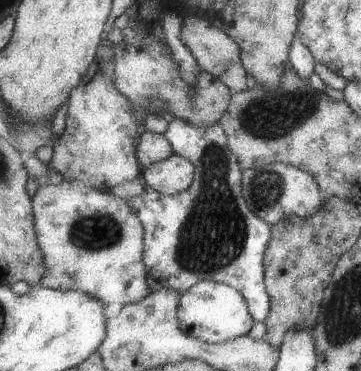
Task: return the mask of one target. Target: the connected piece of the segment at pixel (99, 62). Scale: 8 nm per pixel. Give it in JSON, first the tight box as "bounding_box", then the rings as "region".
{"bounding_box":[46,56,142,192],"region":[[[95,56],[89,67],[90,72],[83,76],[82,81],[73,90],[69,91],[69,97],[66,99],[68,106],[64,118],[64,129],[58,141],[52,145],[52,155],[46,164],[62,175],[65,180],[77,180],[103,192],[121,182],[139,180],[141,165],[136,155],[136,142],[137,135],[142,130],[142,123],[133,116],[131,103],[115,87],[112,78],[114,60],[107,61],[100,56]]]}

